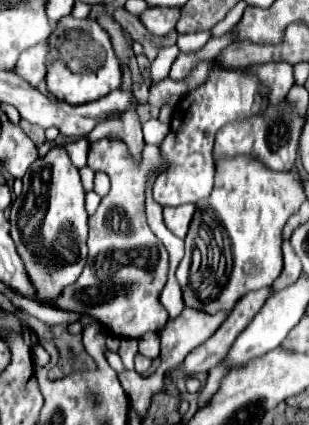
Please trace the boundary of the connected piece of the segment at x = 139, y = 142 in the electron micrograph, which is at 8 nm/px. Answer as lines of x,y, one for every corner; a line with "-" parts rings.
129,109
125,111
123,115
115,115
111,117
111,121
103,121
101,125
97,125
93,131
91,131
87,136
89,144
110,136
114,135
119,137
121,141
127,143
129,147
129,153
131,157
139,163
141,161
141,151
145,147
145,141
143,141
143,133
141,133
141,123
139,123
139,117
135,113
135,109

